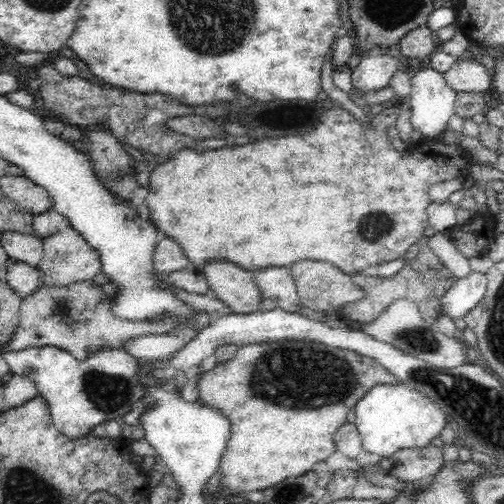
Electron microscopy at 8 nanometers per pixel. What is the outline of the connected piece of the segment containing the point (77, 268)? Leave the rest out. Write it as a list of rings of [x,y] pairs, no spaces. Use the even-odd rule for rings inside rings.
[[[66,225],[56,234],[42,239],[43,257],[36,269],[44,272],[47,283],[51,286],[66,286],[73,282],[92,279],[102,270],[100,255],[94,247],[86,243],[86,239],[74,230],[70,225]]]

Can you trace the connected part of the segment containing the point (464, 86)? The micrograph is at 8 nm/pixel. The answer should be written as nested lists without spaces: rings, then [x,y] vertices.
[[[472,58],[458,59],[450,70],[443,74],[446,85],[452,88],[454,93],[486,93],[492,88],[492,72]]]

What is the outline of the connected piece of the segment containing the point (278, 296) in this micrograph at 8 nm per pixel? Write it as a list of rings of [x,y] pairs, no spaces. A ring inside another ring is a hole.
[[[272,266],[272,268],[254,270],[253,277],[262,299],[274,300],[276,308],[284,312],[298,313],[302,304],[289,267]]]

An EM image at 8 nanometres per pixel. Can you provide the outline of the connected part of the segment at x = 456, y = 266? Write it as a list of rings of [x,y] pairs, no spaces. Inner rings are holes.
[[[435,232],[435,234],[428,239],[428,244],[426,245],[432,249],[434,255],[444,263],[444,266],[456,278],[462,278],[472,272],[468,258],[452,244],[449,240],[448,233]]]

